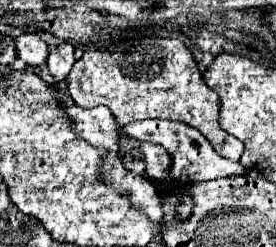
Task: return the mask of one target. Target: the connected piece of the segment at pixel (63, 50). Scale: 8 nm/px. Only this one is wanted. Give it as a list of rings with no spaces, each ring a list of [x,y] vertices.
[[[62,43],[62,45],[56,47],[56,51],[50,53],[46,65],[48,65],[48,69],[50,69],[52,77],[54,77],[54,83],[52,83],[54,95],[60,95],[62,93],[60,91],[60,83],[66,81],[70,69],[74,65],[74,61],[76,61],[74,59],[74,47],[70,43]]]

